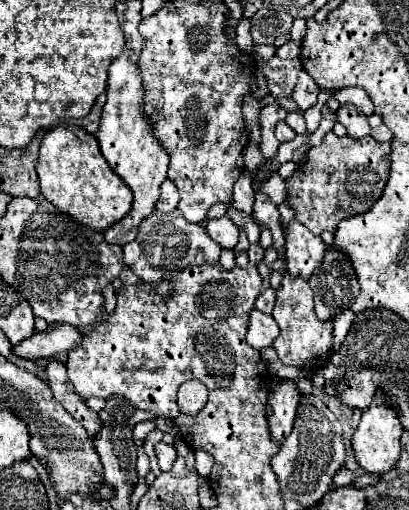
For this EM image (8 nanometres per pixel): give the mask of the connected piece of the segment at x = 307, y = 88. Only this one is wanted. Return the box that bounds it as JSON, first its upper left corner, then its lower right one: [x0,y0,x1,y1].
[291,70,319,112]

